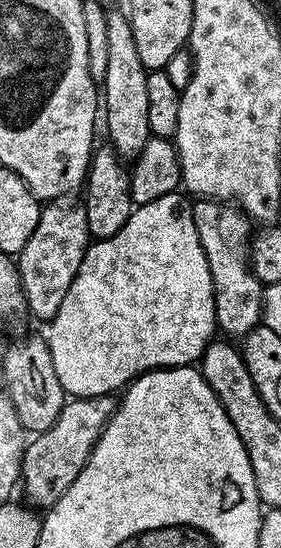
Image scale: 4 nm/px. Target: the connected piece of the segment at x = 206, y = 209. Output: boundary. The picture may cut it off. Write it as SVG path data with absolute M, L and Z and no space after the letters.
M197 199L192 202L193 218L195 219L195 231L199 231L199 243L203 247L203 255L207 255L207 267L211 271L211 283L213 284L213 298L215 299L215 325L221 329L226 338L244 339L257 325L262 324L261 299L263 286L261 280L253 273L253 267L249 264L247 242L251 237L250 222L246 220L236 205L227 201L214 201L212 199Z

